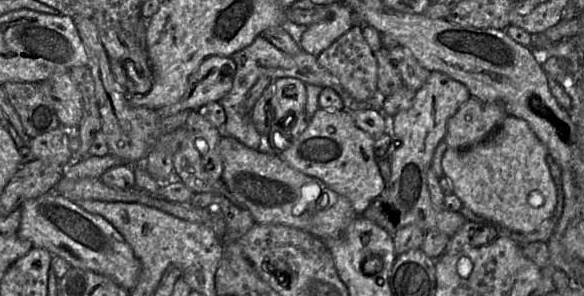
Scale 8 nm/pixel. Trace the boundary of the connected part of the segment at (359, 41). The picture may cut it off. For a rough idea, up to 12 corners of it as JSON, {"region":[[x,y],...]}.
{"region":[[354,25],[317,56],[357,101],[378,95],[378,64]]}

